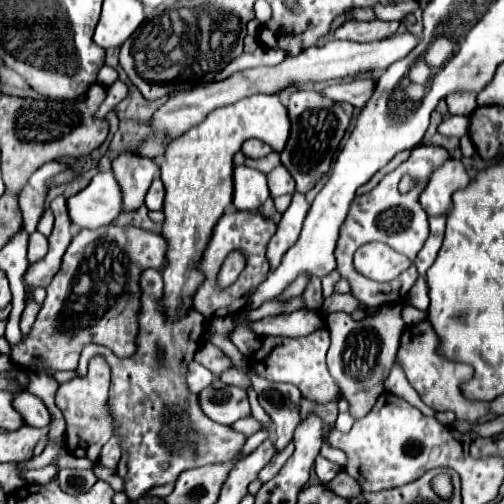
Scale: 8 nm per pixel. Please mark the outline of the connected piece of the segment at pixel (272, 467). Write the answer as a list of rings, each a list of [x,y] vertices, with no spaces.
[[[294,444],[286,446],[282,452],[276,452],[274,458],[268,462],[268,466],[258,474],[258,480],[260,480],[260,482],[268,482],[268,480],[272,480],[272,478],[280,472],[280,468],[286,464],[286,460],[292,456],[292,452],[294,452]]]

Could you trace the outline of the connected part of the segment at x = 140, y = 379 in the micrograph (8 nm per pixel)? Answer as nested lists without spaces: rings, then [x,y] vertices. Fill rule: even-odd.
[[[160,270],[142,272],[140,292],[142,292],[140,296],[142,310],[138,310],[138,350],[130,358],[118,358],[112,350],[106,350],[106,346],[86,344],[78,364],[78,376],[86,374],[88,360],[96,354],[104,354],[108,364],[112,366],[112,386],[110,386],[110,410],[114,410],[112,430],[116,436],[120,436],[120,442],[122,442],[122,458],[118,462],[118,474],[126,480],[126,494],[130,500],[140,498],[144,492],[148,492],[154,486],[174,482],[174,478],[178,478],[178,474],[188,468],[232,462],[240,456],[242,446],[246,442],[246,436],[240,432],[234,432],[230,426],[210,422],[210,418],[206,418],[206,414],[202,414],[202,408],[198,406],[196,394],[188,394],[188,406],[186,406],[186,368],[188,368],[188,362],[194,358],[198,346],[202,344],[204,322],[206,322],[204,316],[198,312],[192,312],[180,322],[166,322],[164,310],[160,304],[160,298],[162,298]],[[158,346],[162,346],[164,350],[162,362],[158,362]]]

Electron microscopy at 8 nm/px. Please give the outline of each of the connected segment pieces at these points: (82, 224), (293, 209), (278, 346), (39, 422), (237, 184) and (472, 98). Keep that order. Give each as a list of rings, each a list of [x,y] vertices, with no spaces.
[[[100,172],[84,190],[70,196],[66,206],[76,228],[100,228],[122,212],[122,192],[112,172]]]
[[[294,194],[290,208],[282,214],[282,220],[278,222],[278,230],[276,234],[270,238],[268,242],[268,250],[266,250],[266,258],[270,264],[270,270],[274,270],[274,266],[278,266],[278,262],[282,260],[282,254],[294,246],[294,242],[300,236],[302,230],[302,222],[308,214],[310,204],[306,202],[304,194]]]
[[[326,330],[300,336],[300,338],[284,338],[284,336],[266,336],[262,340],[262,348],[250,356],[250,364],[256,374],[298,386],[302,396],[326,404],[330,400],[338,400],[338,386],[332,380],[328,366],[326,366],[326,352],[330,346],[330,336]]]
[[[22,390],[22,392],[16,396],[14,406],[16,406],[16,410],[22,414],[22,418],[24,418],[26,424],[36,426],[36,428],[44,428],[44,426],[48,426],[48,422],[50,422],[50,414],[48,414],[44,402],[42,402],[40,398],[32,396],[30,392]]]
[[[236,166],[234,174],[234,206],[238,210],[258,210],[264,200],[270,196],[268,192],[268,184],[266,184],[266,176],[254,168],[246,168],[246,166]]]
[[[454,92],[446,96],[448,112],[458,114],[458,116],[468,116],[472,110],[478,106],[476,104],[476,92]]]

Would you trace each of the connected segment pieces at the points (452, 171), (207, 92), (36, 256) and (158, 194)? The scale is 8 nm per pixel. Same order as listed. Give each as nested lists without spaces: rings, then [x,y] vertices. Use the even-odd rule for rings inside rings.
[[[448,158],[448,162],[444,162],[438,170],[434,170],[426,190],[422,190],[418,200],[428,216],[446,214],[452,206],[452,194],[456,190],[466,188],[468,184],[470,178],[466,174],[464,164],[456,158]]]
[[[410,32],[396,34],[392,38],[386,38],[386,40],[380,40],[380,42],[368,42],[368,44],[350,42],[350,40],[330,40],[322,48],[304,50],[302,54],[298,54],[294,58],[288,56],[284,62],[280,62],[274,68],[242,70],[238,74],[228,76],[226,80],[212,82],[212,84],[206,84],[202,88],[178,92],[178,94],[170,96],[168,102],[154,112],[154,116],[152,116],[152,128],[164,130],[170,138],[178,138],[186,130],[198,126],[212,110],[228,106],[228,104],[234,104],[234,102],[238,102],[238,100],[242,100],[246,96],[260,94],[260,92],[264,92],[264,94],[276,94],[280,90],[284,90],[290,82],[294,82],[296,86],[306,86],[306,84],[314,84],[314,82],[342,80],[342,78],[348,78],[348,76],[356,76],[360,72],[386,70],[392,62],[404,58],[416,44],[418,44],[418,36],[414,36]]]
[[[32,232],[28,242],[28,262],[34,264],[42,260],[42,256],[46,256],[46,250],[48,250],[48,240],[40,232]]]
[[[156,176],[146,194],[146,206],[148,206],[148,210],[162,210],[162,202],[164,202],[164,184],[162,184],[160,176]]]

